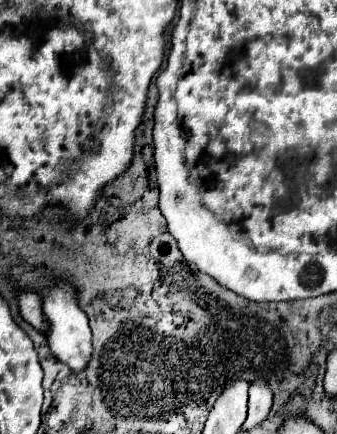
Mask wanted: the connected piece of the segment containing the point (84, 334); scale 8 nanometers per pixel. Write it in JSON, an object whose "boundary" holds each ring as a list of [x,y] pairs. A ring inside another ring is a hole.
{"boundary":[[[59,284],[51,288],[51,292],[45,292],[41,298],[43,298],[43,314],[47,316],[47,322],[51,326],[47,332],[47,342],[49,342],[51,352],[63,364],[67,364],[73,372],[85,370],[93,354],[91,328],[89,328],[87,314],[75,304],[75,290],[69,284]]]}

